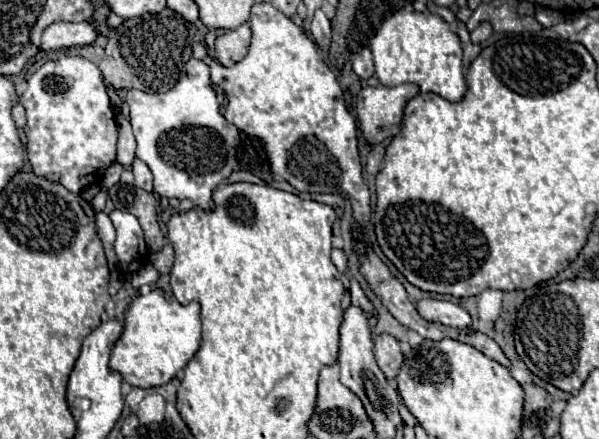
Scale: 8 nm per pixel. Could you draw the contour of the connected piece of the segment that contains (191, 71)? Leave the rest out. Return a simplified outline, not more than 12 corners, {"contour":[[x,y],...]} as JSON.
{"contour":[[208,65],[128,89],[136,157],[160,197],[212,209],[240,133]]}

